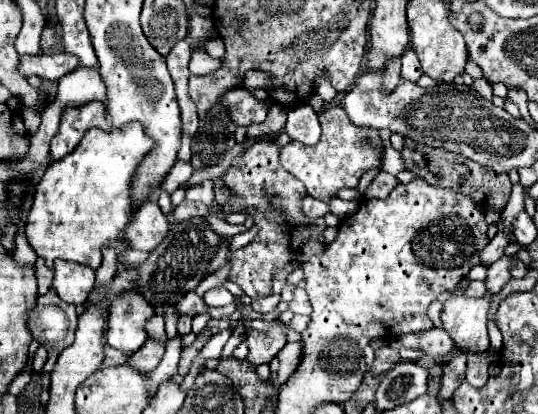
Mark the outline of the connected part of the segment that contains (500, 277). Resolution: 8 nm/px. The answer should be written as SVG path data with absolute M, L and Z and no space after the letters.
M502 256L496 264L492 264L492 266L488 268L488 272L486 272L486 280L484 280L488 292L492 292L492 294L498 292L498 290L510 280L508 266L510 266L510 258L508 258L508 256Z

